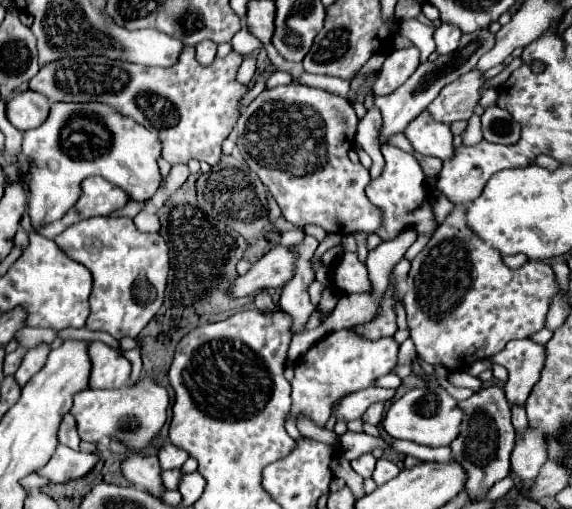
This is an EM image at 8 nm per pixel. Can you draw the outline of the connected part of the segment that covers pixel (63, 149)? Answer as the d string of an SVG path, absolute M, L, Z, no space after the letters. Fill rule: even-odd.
M53 103L49 119L31 131L23 133L23 157L29 165L29 217L35 229L49 225L61 219L79 199L81 181L91 175L99 175L119 187L133 199L145 201L151 199L159 187L159 167L157 157L161 155L161 141L156 131L147 131L131 117L117 113L109 105L93 105L93 103Z

